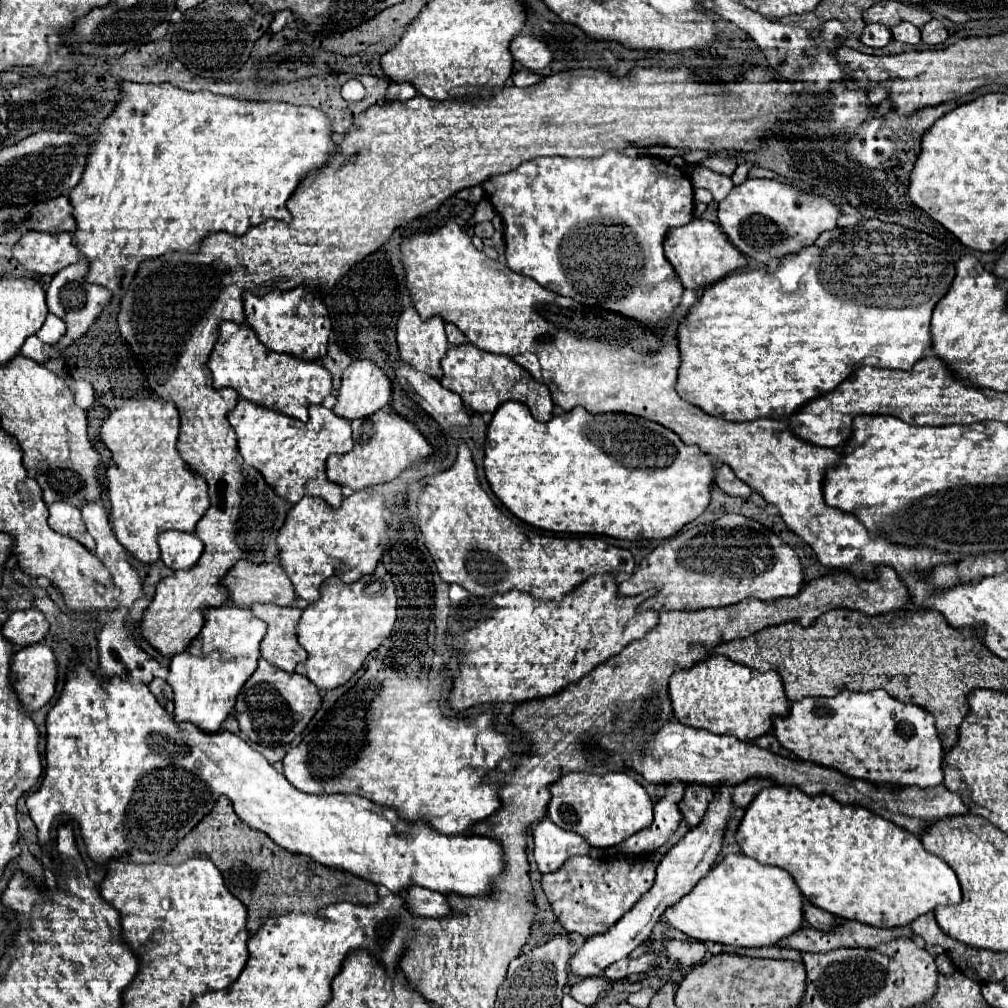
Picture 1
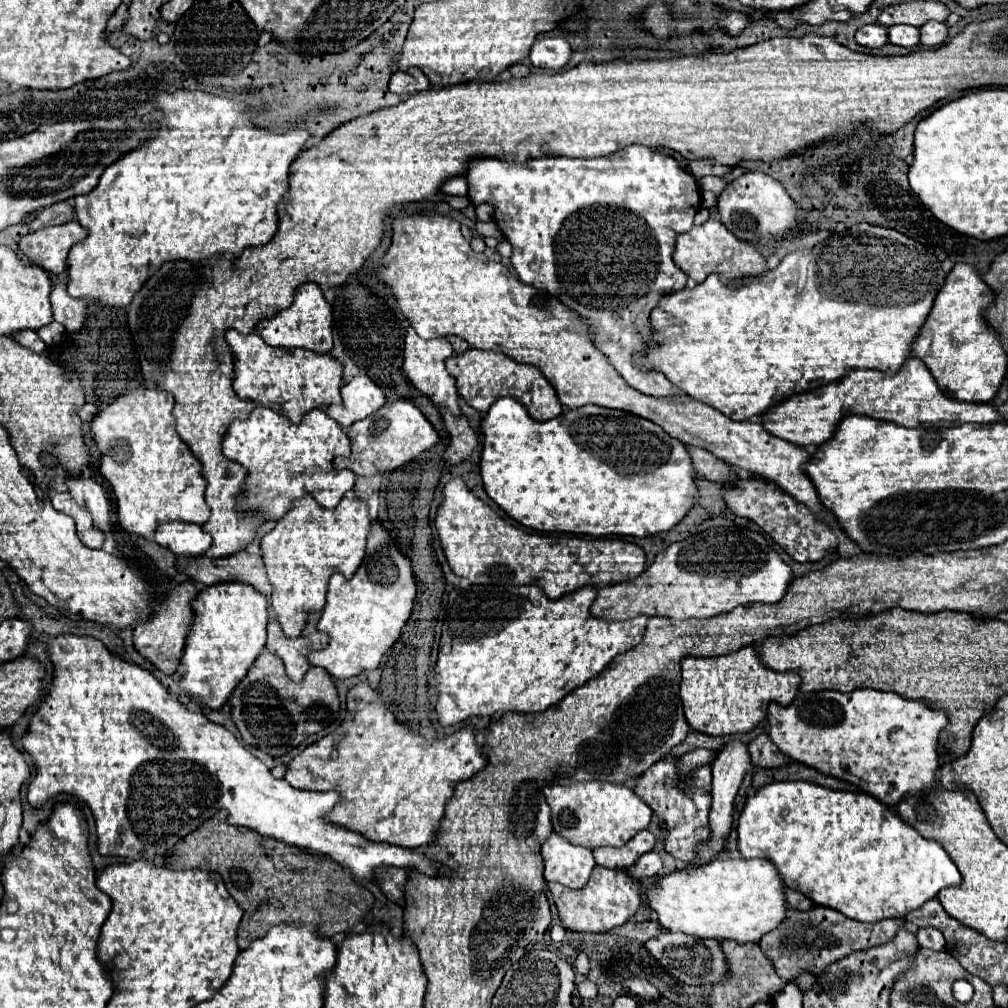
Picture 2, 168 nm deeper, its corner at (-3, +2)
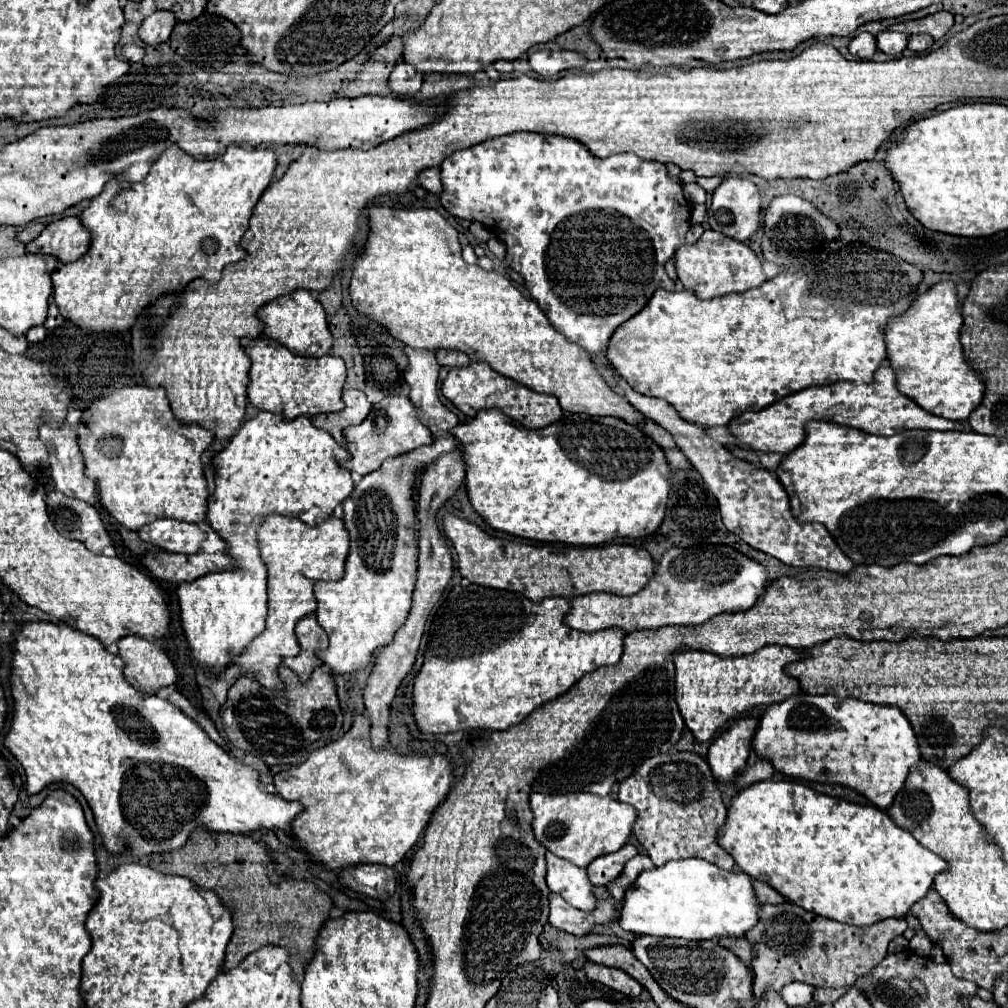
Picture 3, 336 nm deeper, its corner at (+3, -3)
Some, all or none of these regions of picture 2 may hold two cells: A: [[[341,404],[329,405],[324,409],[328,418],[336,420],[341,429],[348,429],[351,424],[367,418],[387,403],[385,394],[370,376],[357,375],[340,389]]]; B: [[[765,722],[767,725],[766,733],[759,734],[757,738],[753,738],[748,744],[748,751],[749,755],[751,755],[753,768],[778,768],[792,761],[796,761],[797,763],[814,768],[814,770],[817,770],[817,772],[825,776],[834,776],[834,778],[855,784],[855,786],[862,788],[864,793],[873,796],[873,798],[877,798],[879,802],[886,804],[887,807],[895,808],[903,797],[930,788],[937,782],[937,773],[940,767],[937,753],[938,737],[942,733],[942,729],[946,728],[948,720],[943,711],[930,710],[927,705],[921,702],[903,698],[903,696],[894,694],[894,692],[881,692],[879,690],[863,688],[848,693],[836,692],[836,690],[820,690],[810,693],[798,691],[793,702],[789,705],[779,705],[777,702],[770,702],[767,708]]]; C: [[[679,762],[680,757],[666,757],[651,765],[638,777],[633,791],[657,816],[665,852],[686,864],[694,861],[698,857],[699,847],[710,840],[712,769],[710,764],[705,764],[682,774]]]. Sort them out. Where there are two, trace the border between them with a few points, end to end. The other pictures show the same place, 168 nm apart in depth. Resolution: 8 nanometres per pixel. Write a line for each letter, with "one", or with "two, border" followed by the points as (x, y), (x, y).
A: one
B: two, border (766, 733), (778, 748), (791, 761)
C: one

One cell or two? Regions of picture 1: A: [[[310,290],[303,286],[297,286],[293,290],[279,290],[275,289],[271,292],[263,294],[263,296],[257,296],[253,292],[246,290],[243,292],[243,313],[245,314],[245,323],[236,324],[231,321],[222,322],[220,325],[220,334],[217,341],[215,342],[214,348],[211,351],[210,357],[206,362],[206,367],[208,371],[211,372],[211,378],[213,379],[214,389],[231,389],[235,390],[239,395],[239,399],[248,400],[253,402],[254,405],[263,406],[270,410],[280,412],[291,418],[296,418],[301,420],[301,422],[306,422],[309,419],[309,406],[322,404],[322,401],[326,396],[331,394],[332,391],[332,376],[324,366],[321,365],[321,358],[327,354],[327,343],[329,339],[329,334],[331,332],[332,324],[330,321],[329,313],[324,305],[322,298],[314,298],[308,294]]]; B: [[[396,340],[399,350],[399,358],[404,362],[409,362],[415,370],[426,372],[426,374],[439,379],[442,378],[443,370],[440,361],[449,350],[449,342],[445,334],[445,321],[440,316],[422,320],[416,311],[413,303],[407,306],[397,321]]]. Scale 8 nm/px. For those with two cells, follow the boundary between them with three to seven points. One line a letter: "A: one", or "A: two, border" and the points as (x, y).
A: two, border (244, 323), (247, 323), (257, 337), (271, 349), (319, 362)
B: one

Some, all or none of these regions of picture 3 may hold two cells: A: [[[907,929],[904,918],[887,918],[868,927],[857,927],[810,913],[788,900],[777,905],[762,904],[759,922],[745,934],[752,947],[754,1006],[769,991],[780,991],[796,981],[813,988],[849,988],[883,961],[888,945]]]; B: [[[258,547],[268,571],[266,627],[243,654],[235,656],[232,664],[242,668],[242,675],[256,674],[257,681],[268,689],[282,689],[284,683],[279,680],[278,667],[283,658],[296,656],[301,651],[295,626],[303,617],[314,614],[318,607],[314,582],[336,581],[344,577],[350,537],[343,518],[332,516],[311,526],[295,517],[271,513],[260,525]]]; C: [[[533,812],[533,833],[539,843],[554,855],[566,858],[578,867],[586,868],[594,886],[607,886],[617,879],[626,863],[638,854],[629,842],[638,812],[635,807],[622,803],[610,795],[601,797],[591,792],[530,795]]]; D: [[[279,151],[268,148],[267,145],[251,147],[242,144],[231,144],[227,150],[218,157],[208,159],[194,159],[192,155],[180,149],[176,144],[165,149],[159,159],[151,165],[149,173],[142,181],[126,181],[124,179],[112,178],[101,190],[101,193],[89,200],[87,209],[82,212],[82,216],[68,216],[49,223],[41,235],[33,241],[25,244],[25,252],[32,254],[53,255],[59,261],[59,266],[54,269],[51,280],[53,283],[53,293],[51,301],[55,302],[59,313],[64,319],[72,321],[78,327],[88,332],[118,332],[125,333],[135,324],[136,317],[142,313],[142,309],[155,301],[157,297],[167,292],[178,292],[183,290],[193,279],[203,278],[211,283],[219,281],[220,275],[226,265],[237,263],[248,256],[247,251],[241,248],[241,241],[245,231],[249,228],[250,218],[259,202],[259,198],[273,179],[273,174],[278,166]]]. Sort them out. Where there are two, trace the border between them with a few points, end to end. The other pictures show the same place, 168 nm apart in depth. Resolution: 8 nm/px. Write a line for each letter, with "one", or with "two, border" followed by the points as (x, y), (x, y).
A: one
B: one
C: two, border (628, 842), (614, 852), (597, 856), (586, 868)
D: two, border (80, 217), (80, 223), (88, 232), (88, 249), (76, 259), (60, 264)

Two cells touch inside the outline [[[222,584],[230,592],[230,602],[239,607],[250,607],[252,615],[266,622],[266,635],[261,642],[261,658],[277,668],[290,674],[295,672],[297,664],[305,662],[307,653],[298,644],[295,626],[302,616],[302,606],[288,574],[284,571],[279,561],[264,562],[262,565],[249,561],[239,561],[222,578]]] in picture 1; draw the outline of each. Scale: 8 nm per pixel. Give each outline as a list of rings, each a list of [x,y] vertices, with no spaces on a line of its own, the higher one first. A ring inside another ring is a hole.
[[[239,561],[230,570],[230,573],[222,578],[222,584],[230,592],[230,602],[239,607],[250,607],[254,603],[271,603],[283,607],[300,606],[294,586],[279,561],[264,562],[262,565],[253,564],[249,561]]]
[[[271,603],[250,605],[252,615],[266,622],[266,635],[261,642],[261,658],[290,674],[297,664],[305,662],[307,653],[298,644],[295,626],[302,616],[302,606],[283,607]]]

